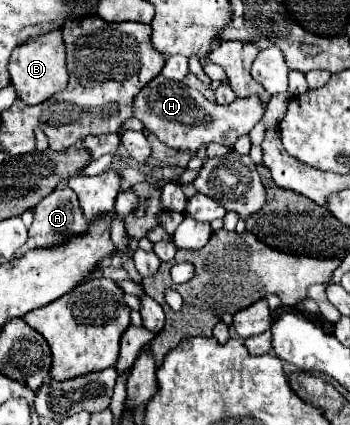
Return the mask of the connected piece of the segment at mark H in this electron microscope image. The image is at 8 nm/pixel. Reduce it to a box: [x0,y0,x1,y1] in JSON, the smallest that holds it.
[134,75,264,151]

